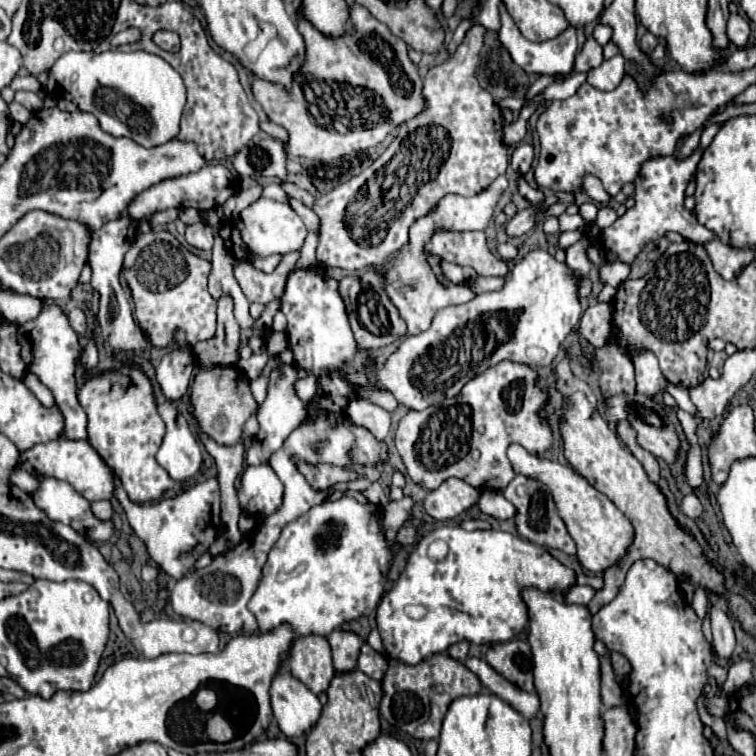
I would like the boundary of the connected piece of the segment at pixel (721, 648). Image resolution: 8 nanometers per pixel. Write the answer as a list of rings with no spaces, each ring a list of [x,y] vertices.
[[[712,607],[710,609],[710,621],[712,621],[712,635],[714,635],[714,641],[712,641],[714,653],[720,659],[730,659],[734,645],[736,645],[730,617],[724,611],[720,611],[718,607]]]

